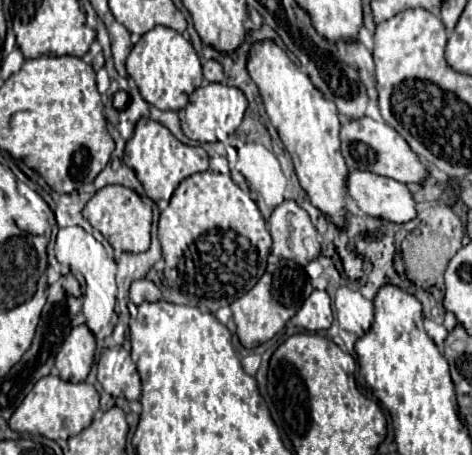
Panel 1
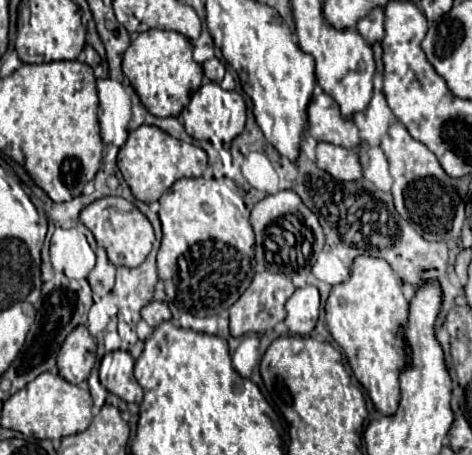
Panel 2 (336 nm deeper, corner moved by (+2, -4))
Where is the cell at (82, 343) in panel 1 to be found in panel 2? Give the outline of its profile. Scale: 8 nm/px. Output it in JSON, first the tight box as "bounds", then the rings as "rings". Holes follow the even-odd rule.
{"bounds":[57,326,97,384],"rings":[[[77,326],[65,338],[59,350],[57,356],[59,376],[71,384],[83,382],[95,364],[95,348],[97,348],[95,340],[91,338],[87,326]]]}

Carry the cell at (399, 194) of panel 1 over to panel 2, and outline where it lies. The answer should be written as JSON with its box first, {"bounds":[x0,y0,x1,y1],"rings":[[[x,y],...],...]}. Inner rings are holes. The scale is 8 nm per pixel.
{"bounds":[317,142,363,182],"rings":[[[327,142],[317,144],[317,166],[343,182],[357,182],[363,178],[357,150],[347,150]]]}

